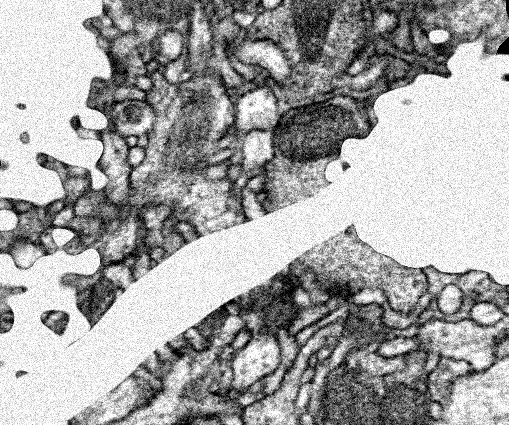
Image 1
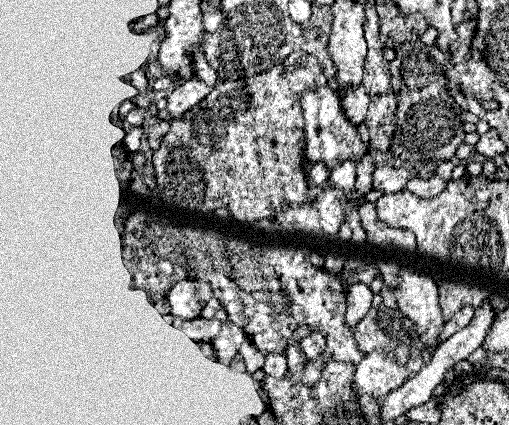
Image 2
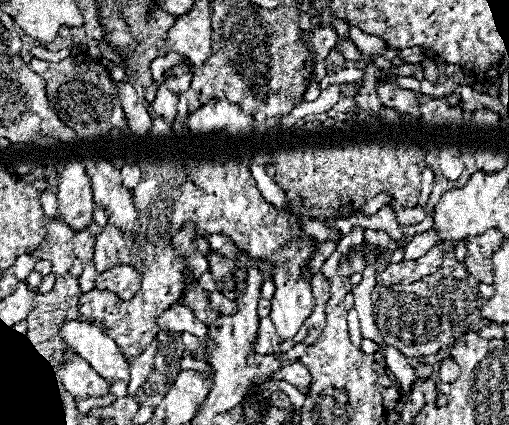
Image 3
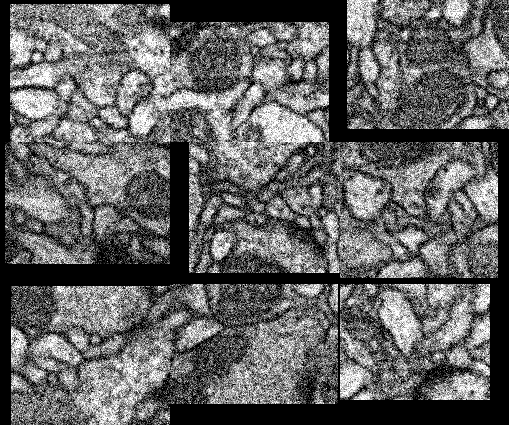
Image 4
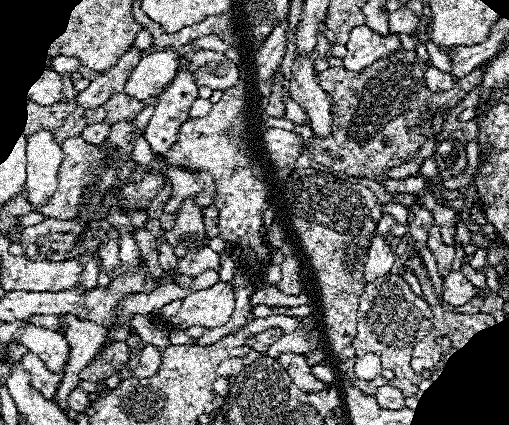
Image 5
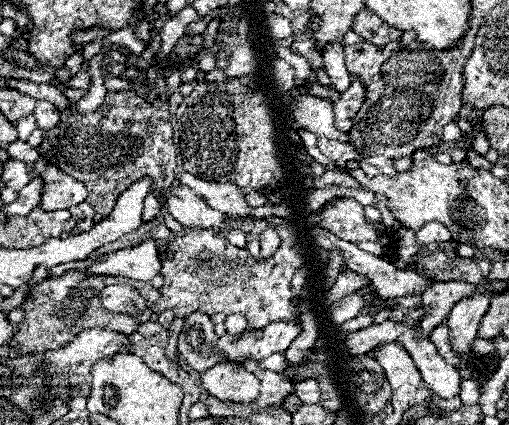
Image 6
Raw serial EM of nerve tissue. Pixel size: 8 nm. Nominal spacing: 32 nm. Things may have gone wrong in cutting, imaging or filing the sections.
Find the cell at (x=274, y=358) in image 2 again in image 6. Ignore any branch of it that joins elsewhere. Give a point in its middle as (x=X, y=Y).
(x=305, y=390)

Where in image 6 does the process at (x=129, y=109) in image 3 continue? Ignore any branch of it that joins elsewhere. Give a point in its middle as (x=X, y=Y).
(x=141, y=263)

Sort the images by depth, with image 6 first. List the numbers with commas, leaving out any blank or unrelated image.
6, 5, 1, 3, 4, 2

